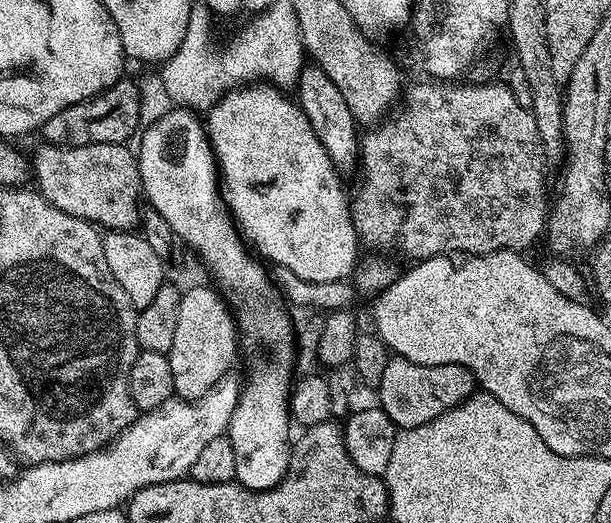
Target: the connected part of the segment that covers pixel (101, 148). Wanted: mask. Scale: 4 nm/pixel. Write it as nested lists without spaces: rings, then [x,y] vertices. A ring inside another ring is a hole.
[[[47,143],[41,144],[41,149],[37,151],[33,157],[30,157],[30,173],[34,178],[36,177],[35,188],[38,190],[40,196],[45,197],[51,205],[58,207],[58,211],[66,211],[66,215],[74,215],[83,221],[90,221],[93,225],[99,227],[104,231],[132,231],[139,226],[140,215],[142,212],[142,190],[140,188],[140,162],[137,154],[128,150],[127,144],[115,145],[114,143],[94,143],[93,145],[49,145]]]

